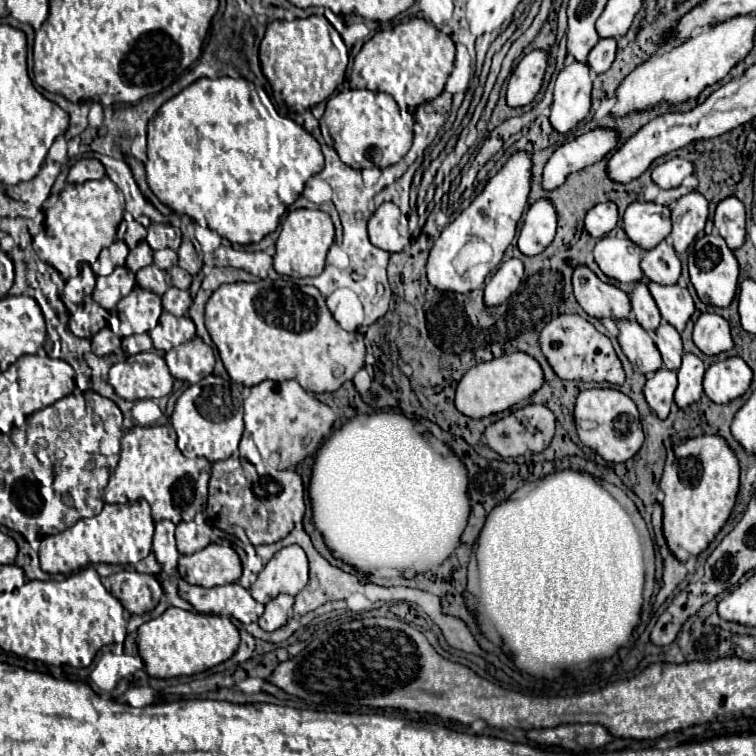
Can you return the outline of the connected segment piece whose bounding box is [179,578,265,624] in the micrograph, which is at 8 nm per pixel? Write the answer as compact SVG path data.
M179 578L179 594L197 612L237 618L243 624L257 622L265 610L265 606L253 600L251 592L239 584L201 588L201 586L191 586Z

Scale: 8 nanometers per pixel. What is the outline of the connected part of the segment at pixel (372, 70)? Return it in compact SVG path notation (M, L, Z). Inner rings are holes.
M413 17L409 22L377 32L363 44L361 52L354 59L349 83L352 89L365 88L373 92L385 92L393 96L401 112L413 114L419 104L429 102L443 92L454 62L453 40L437 30L433 24Z

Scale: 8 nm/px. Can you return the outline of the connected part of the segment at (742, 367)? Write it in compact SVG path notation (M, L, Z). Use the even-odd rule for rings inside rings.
M733 356L713 362L705 370L703 390L715 404L727 404L733 398L739 398L749 388L751 378L751 368L739 356Z

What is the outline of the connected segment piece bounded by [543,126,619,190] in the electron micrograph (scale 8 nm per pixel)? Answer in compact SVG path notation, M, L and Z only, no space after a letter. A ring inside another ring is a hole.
M595 126L589 132L559 146L543 170L543 188L553 190L565 182L571 172L579 172L603 160L619 140L619 130L609 126Z

